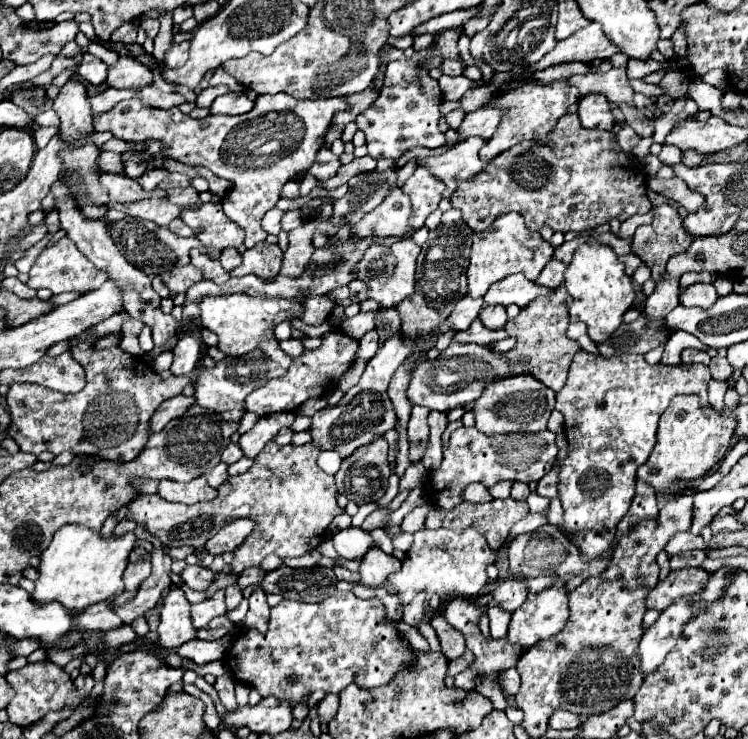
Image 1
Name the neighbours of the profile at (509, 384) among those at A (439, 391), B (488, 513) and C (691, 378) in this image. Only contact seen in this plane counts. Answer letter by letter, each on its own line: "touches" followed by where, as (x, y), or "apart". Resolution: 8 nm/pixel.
A: touches (486, 385)
B: apart
C: touches (555, 400)

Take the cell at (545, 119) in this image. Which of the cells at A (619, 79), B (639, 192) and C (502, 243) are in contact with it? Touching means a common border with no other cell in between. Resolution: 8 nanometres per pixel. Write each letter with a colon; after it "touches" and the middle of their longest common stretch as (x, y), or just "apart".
A: touches (575, 87)
B: touches (531, 140)
C: apart

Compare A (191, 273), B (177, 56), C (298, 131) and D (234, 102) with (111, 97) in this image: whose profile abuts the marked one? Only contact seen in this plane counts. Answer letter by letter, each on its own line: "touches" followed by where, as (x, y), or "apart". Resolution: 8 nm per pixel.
A: apart
B: apart
C: touches (115, 104)
D: apart

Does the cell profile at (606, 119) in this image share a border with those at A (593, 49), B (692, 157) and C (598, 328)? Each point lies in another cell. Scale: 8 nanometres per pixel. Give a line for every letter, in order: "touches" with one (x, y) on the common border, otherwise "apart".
A: apart
B: apart
C: apart

